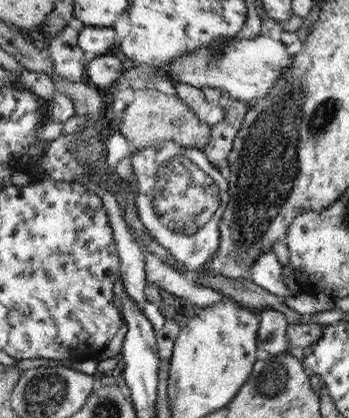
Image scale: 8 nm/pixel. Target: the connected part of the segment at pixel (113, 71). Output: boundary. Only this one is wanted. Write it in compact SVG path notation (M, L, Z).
M114 54L89 57L86 65L85 77L92 86L105 88L107 95L111 94L115 80L119 79L127 70Z

